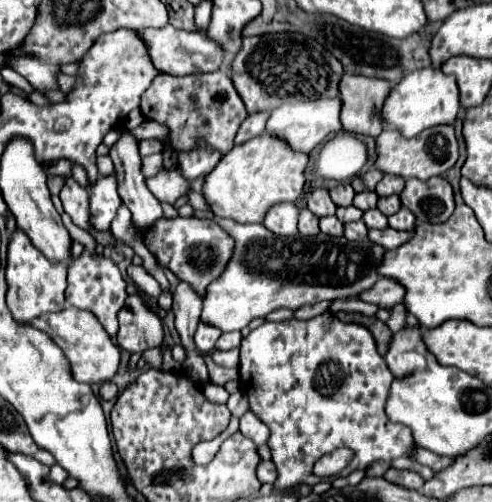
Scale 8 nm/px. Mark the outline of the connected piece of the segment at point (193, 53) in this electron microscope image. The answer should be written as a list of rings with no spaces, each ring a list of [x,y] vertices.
[[[171,25],[161,27],[161,29],[139,29],[135,33],[143,41],[151,63],[161,73],[189,75],[197,71],[217,71],[223,61],[223,51],[217,47],[217,43],[209,41],[203,33],[191,33],[191,31],[175,29]]]

